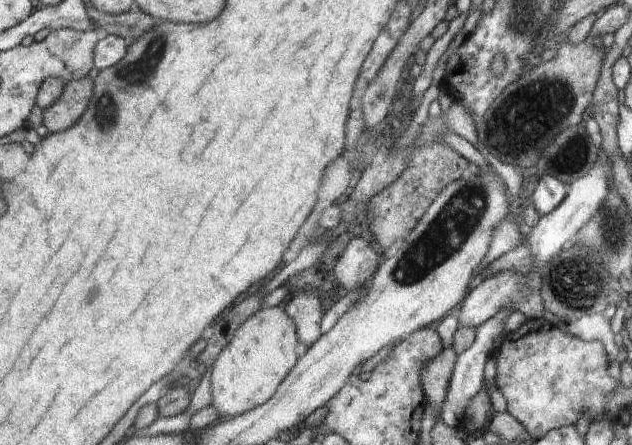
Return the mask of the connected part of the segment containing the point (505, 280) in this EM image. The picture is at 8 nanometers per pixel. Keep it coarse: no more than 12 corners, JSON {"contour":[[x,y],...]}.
{"contour":[[515,270],[479,283],[461,305],[459,326],[482,324],[508,306],[541,318],[542,289]]}

